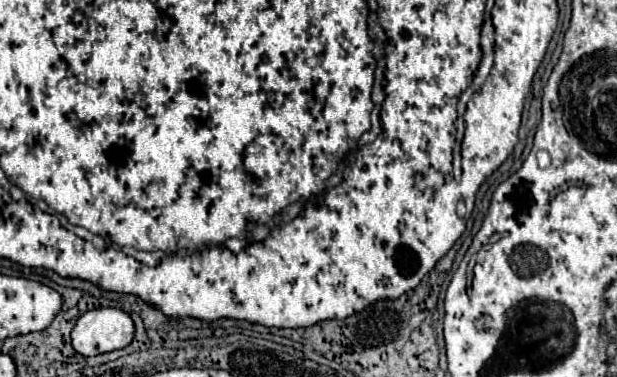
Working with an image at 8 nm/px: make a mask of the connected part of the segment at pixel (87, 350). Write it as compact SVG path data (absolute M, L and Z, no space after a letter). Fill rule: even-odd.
M117 308L85 312L71 330L73 350L83 356L97 356L125 348L133 340L133 320Z

